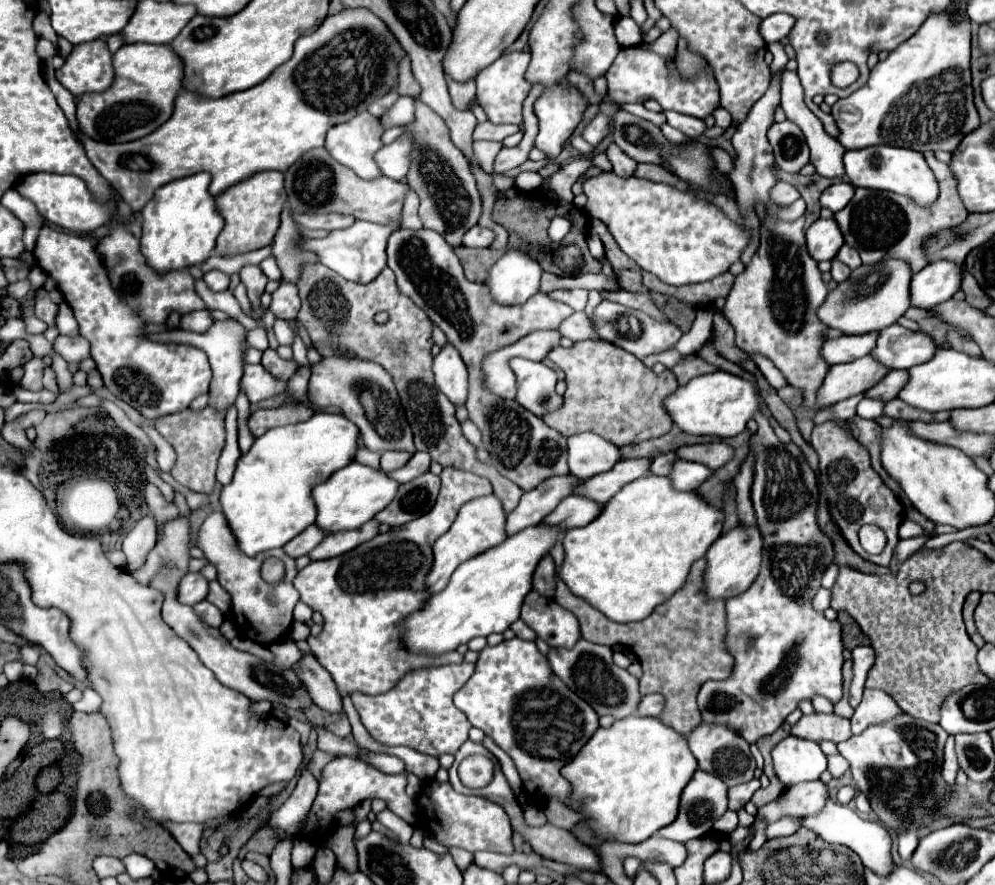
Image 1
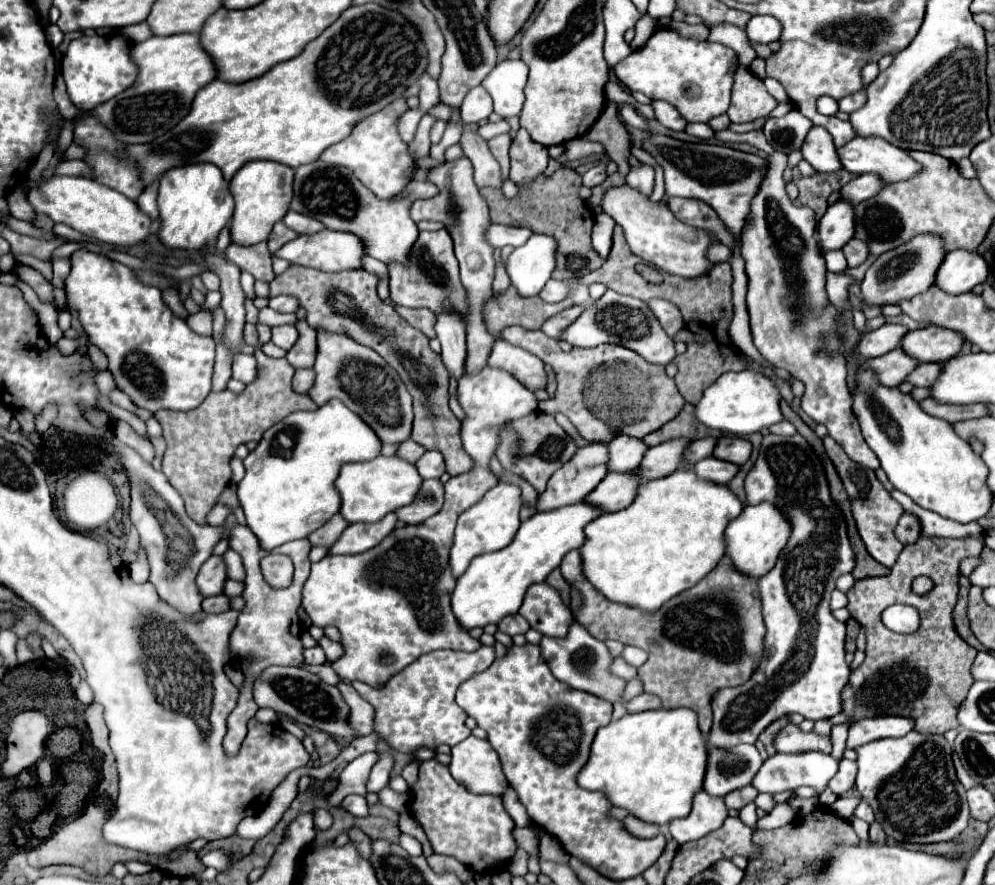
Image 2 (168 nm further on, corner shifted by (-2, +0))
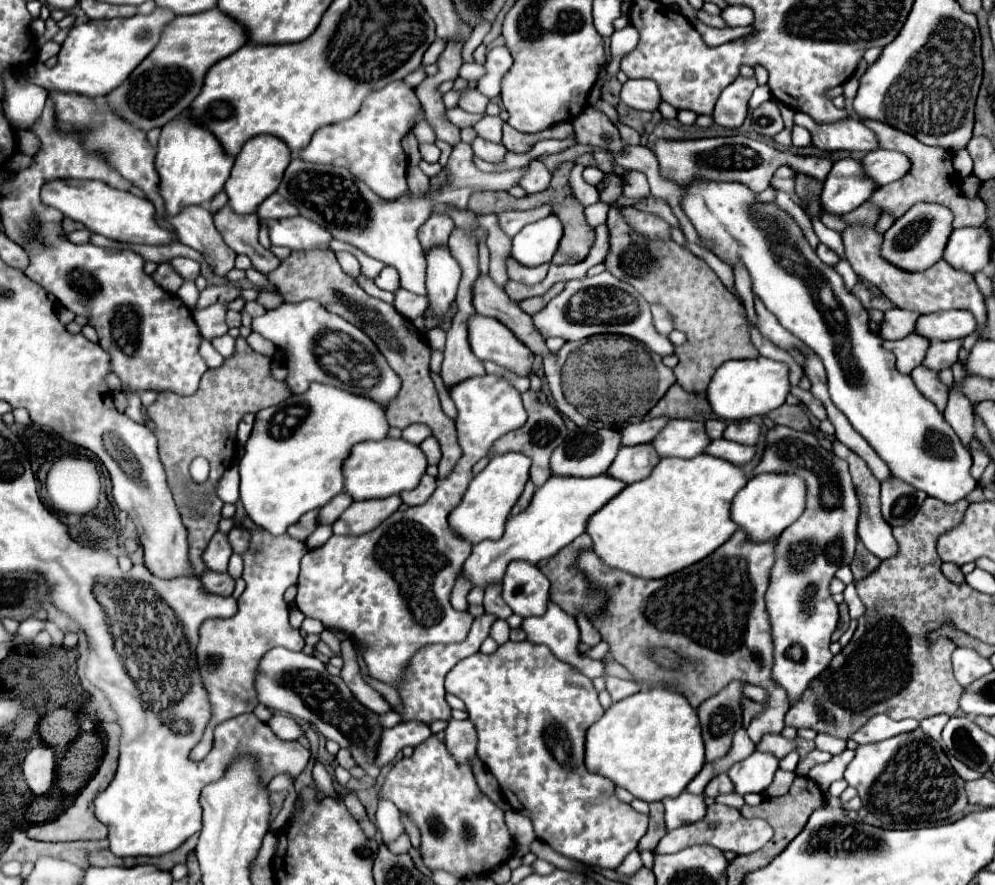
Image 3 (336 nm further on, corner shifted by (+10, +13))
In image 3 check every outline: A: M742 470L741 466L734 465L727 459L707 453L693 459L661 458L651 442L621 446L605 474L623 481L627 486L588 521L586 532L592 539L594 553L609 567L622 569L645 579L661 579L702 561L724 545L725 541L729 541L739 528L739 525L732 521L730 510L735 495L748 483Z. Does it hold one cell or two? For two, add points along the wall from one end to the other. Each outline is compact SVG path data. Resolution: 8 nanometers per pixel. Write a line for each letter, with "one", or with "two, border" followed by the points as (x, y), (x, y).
A: two, border (661, 458), (648, 476), (627, 484)

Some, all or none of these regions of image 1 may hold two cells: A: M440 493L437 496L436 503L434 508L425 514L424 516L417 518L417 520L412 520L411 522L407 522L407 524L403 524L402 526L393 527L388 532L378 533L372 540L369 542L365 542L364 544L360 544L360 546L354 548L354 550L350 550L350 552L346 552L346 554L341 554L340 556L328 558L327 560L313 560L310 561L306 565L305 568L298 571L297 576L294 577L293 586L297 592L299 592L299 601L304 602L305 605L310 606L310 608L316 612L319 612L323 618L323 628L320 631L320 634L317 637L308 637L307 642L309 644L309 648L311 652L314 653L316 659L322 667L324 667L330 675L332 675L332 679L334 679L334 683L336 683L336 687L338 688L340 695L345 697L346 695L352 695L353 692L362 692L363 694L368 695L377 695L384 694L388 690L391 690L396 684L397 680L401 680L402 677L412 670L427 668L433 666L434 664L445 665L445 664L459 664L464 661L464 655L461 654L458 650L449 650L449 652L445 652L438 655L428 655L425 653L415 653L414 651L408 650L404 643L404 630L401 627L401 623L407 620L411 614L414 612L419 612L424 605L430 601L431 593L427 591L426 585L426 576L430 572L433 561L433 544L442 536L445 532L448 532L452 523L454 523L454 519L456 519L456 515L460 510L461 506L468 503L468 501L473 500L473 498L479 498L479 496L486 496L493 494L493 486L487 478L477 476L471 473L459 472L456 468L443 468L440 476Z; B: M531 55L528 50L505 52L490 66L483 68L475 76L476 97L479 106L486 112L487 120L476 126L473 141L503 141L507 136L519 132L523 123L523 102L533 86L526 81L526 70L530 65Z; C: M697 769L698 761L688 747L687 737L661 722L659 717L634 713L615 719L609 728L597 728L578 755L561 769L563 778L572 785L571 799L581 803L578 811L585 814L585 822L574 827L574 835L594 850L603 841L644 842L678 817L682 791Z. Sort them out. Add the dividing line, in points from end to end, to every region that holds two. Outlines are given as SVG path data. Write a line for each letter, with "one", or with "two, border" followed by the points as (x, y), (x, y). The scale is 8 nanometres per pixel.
A: one
B: two, border (488, 121), (512, 123), (521, 127)
C: one

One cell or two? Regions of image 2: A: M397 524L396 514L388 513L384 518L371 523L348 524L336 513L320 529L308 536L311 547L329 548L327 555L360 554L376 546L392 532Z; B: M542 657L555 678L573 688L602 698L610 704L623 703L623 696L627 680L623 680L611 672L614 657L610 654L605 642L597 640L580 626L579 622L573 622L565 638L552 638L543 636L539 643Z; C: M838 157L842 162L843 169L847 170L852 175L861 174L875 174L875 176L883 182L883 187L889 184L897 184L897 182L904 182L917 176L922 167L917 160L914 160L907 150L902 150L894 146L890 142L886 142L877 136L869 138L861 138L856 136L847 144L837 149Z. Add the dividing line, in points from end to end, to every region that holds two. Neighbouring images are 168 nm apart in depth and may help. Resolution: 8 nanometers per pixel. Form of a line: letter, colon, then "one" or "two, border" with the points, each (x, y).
A: two, border (349, 525), (338, 537), (329, 548)
B: one
C: one

